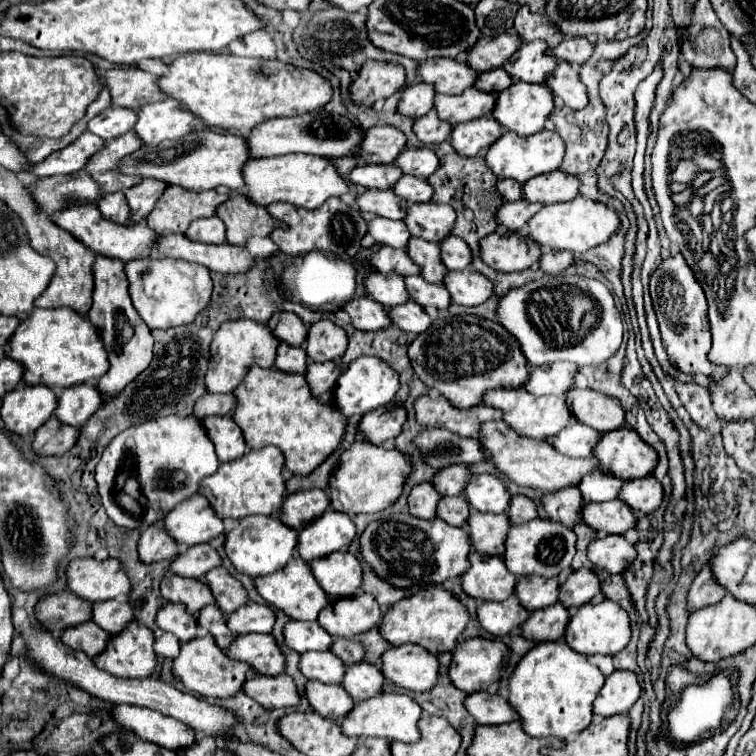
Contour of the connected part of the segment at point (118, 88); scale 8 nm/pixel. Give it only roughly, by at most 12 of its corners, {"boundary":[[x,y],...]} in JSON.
{"boundary":[[112,69],[104,81],[112,105],[140,109],[166,99],[158,77]]}

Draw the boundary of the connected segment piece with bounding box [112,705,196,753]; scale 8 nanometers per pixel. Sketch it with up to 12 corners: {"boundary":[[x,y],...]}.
{"boundary":[[134,705],[114,719],[150,743],[184,753],[196,733],[178,719]]}

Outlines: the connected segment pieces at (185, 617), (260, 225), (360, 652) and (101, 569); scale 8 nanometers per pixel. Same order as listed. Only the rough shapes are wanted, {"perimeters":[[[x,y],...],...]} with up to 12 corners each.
{"perimeters":[[[166,603],[156,625],[180,643],[192,641],[196,617],[180,603]],[[238,191],[216,209],[230,245],[246,245],[278,227],[264,205]],[[334,639],[332,653],[344,663],[360,663],[366,649],[358,641]],[[72,559],[68,587],[100,603],[132,591],[118,559]]]}

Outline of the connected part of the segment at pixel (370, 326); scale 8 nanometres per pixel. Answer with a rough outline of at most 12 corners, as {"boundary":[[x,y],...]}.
{"boundary":[[370,297],[352,299],[342,309],[352,325],[378,331],[392,325],[386,307]]}

